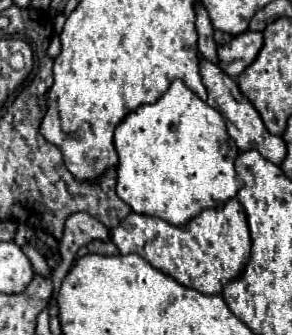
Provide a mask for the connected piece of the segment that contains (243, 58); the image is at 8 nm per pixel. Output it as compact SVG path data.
M245 31L233 37L227 45L219 47L219 67L231 75L241 75L257 57L263 47L263 33L259 31Z

